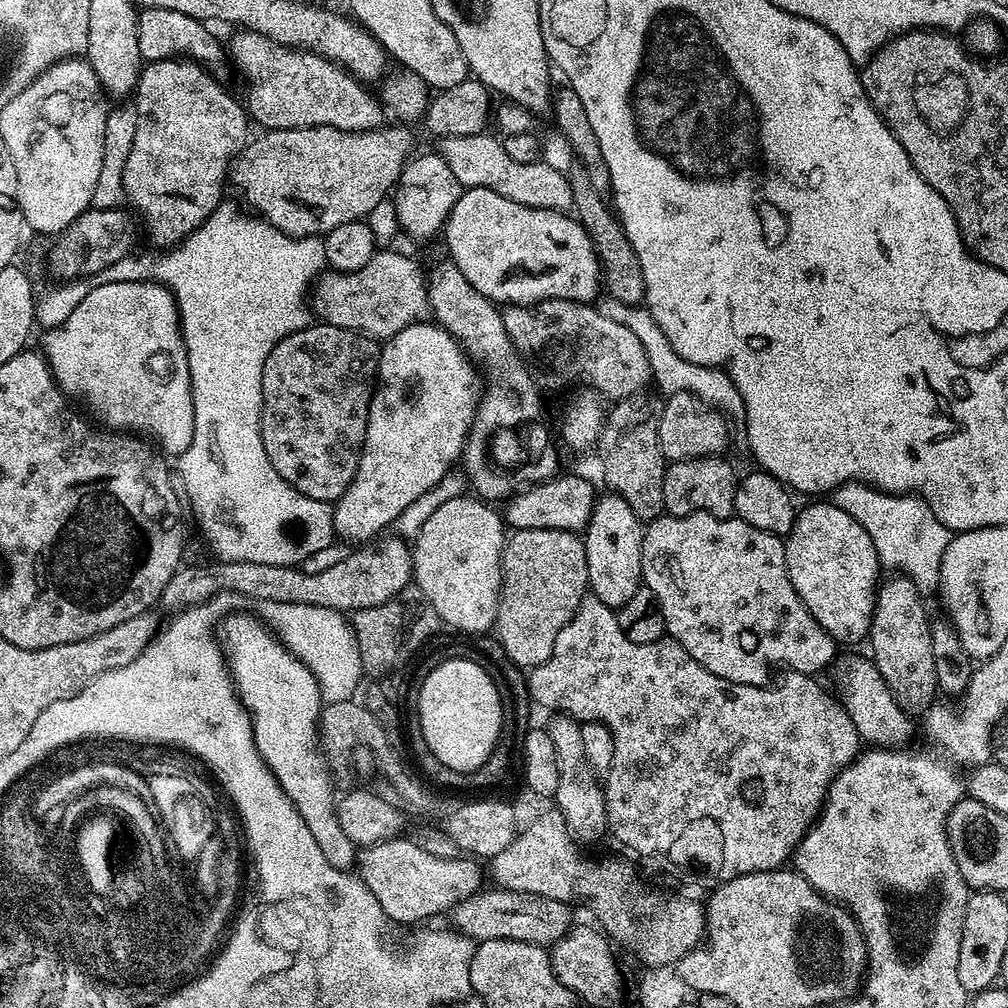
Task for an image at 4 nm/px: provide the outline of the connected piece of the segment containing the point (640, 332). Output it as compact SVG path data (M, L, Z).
M613 303L610 313L614 322L622 322L622 326L626 326L638 337L638 342L642 342L642 346L646 350L646 358L650 358L652 380L661 388L661 390L659 389L661 393L693 392L709 408L724 413L725 417L743 417L744 403L727 372L722 368L698 366L694 362L686 362L686 358L682 358L682 354L678 354L674 350L674 346L670 346L670 342L666 342L666 334L662 334L662 330L654 322L654 318L649 314L647 307Z

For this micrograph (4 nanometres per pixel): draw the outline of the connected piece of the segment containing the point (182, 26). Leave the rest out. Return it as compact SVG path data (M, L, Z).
M145 8L139 13L136 29L138 30L138 48L143 61L171 60L187 58L203 66L211 75L223 77L226 48L211 32L209 25L202 20L195 20L190 14L165 8Z

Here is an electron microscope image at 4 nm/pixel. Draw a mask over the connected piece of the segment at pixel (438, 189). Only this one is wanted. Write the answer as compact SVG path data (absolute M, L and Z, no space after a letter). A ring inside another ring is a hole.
M439 154L418 156L405 164L400 183L394 189L394 203L403 235L413 236L416 240L428 240L431 236L439 237L443 233L450 210L454 210L460 197L462 185Z

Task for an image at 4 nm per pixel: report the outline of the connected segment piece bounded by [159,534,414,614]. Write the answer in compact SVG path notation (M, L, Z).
M395 534L388 535L357 547L360 549L349 556L341 555L340 560L330 566L330 570L320 570L318 574L305 572L300 566L233 560L211 562L205 568L181 566L170 578L170 582L166 582L159 603L168 608L176 608L172 610L180 610L185 606L211 601L215 592L237 592L252 600L268 600L269 605L313 604L335 608L337 612L345 614L351 614L357 608L382 606L382 602L390 602L390 598L409 587L414 580L409 541Z

